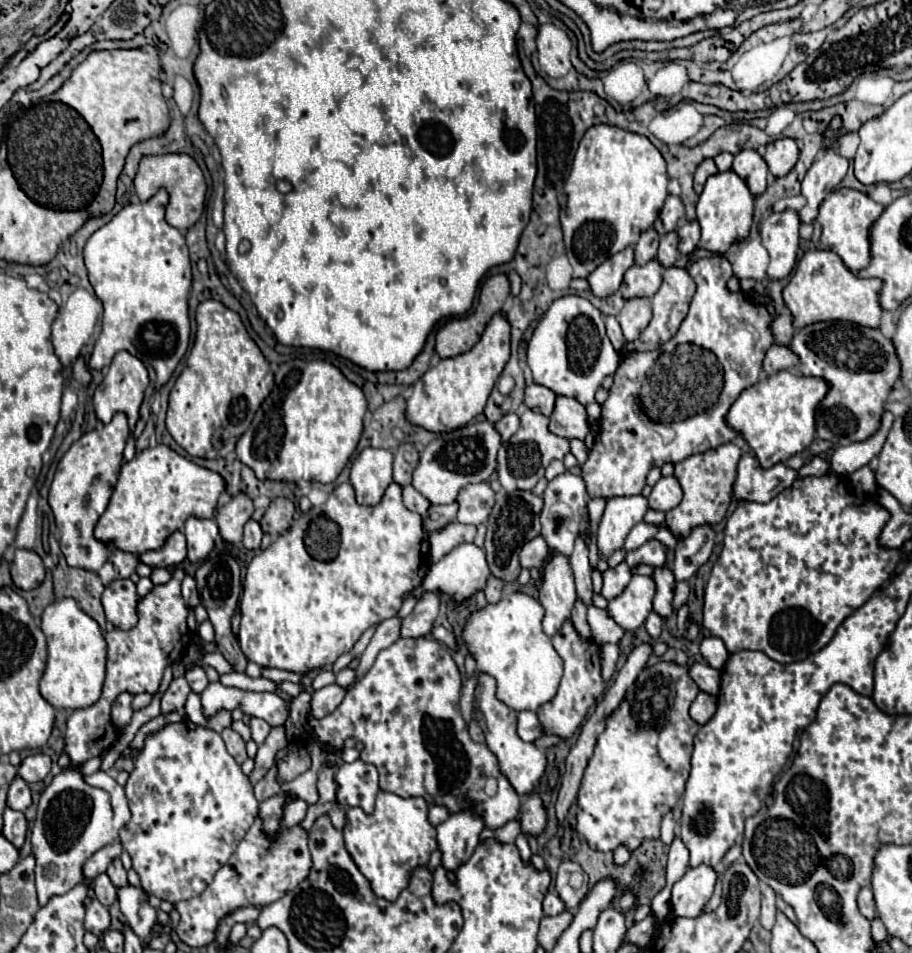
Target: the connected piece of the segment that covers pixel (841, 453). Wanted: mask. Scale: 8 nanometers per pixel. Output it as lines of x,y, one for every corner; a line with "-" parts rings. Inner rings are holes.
886,411
882,415
882,425
878,429
878,433
874,433
870,439
866,441
860,441
860,443
850,443
846,447
838,447
832,457
830,457
830,469
836,473
836,475
852,475
856,469
868,465
882,449
884,441
886,441
886,435
892,427
892,413

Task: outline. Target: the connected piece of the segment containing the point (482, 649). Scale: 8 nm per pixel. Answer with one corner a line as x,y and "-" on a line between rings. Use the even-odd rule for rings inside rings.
512,593
496,605
486,605
482,611
476,611
468,617
464,627
464,641
470,645
470,653
476,659
476,667
482,673
488,673
498,683
498,699
514,711
536,711
542,703
548,703
556,691
562,677
562,659
552,647
550,637
542,631
544,607
526,593

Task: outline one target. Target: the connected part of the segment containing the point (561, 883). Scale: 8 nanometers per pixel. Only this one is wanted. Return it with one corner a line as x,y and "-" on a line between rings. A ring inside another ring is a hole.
564,861
564,863
560,863
558,875
556,875
556,891
558,891
558,895
560,895
560,899
564,901
564,905
566,905
568,911
576,909
576,907
580,905
580,901
584,899
584,895
588,893
588,883
584,883
584,885
582,885
580,889
576,889
576,891
568,885
568,877
570,877
572,871
582,873
580,865
576,865
576,863
572,863
572,861

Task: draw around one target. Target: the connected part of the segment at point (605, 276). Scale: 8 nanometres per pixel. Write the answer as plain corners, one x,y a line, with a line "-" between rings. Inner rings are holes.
626,247
624,251
620,251
616,255
612,255
610,259
606,259
588,277
588,283
590,283
592,293
596,297
608,297
614,291
618,291
624,273
632,265
634,265
634,251
632,251
632,247

